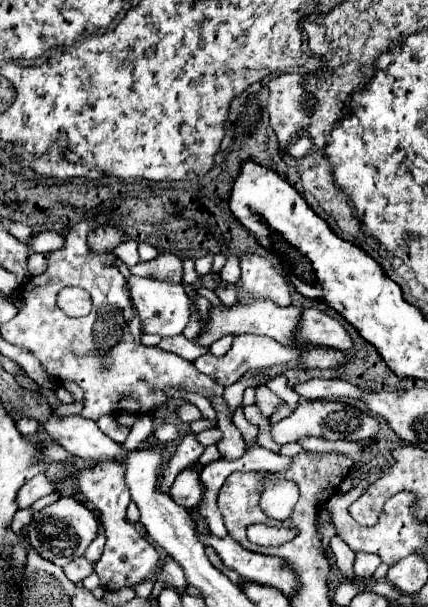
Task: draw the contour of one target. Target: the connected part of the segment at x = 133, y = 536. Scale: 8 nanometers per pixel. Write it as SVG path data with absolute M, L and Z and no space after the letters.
M105 460L105 462L93 464L91 468L75 470L73 484L105 518L103 526L105 526L107 542L105 542L101 560L95 564L95 572L101 578L101 586L105 590L121 590L127 586L133 588L139 582L151 578L159 568L159 554L147 540L141 538L135 526L125 520L125 510L127 510L127 504L131 502L131 496L123 476L123 464L119 464L119 460Z

